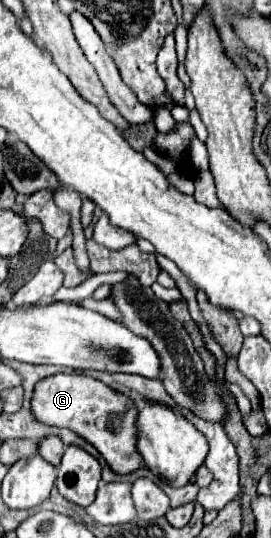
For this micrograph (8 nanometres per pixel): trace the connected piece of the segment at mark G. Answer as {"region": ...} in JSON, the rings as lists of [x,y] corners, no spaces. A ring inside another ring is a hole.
{"region":[[[56,374],[40,380],[32,394],[32,414],[40,424],[68,428],[88,440],[116,474],[130,474],[142,464],[142,456],[136,452],[136,404],[96,378]],[[102,416],[104,424],[100,424]]]}

